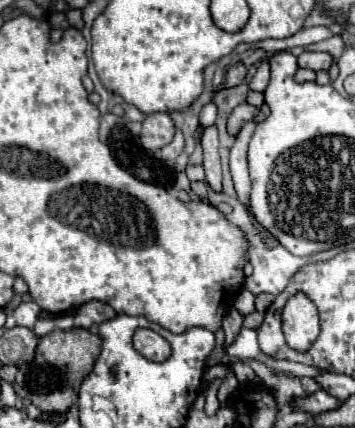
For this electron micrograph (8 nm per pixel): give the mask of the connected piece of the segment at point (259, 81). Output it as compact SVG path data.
M268 62L260 63L253 80L249 82L249 88L252 91L264 92L267 88L270 79L270 66Z

